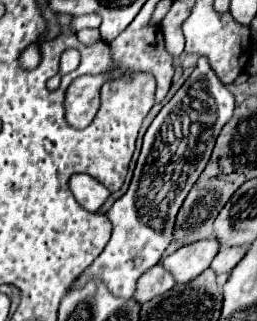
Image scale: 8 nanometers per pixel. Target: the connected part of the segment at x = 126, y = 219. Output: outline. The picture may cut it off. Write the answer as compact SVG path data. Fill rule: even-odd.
M205 57L197 59L197 65L193 69L193 73L189 75L189 79L183 85L172 99L161 109L155 117L145 137L143 137L143 147L141 147L141 155L133 173L133 181L129 185L129 191L115 201L115 205L107 211L107 217L113 223L113 237L107 243L103 252L95 259L95 261L85 269L85 273L71 285L71 289L75 289L77 285L85 283L87 277L103 282L106 287L117 297L131 297L135 293L135 285L139 281L139 277L155 267L161 259L165 249L169 247L169 243L173 241L173 227L175 227L175 217L187 197L187 193L191 191L191 187L195 185L195 181L199 179L201 171L205 169L207 161L209 161L209 153L211 153L211 145L213 139L207 143L207 149L199 155L197 161L197 169L193 169L195 165L189 161L175 163L173 161L173 153L169 151L169 145L165 143L163 135L161 135L161 127L170 113L178 109L182 103L182 99L187 95L191 87L201 87L205 89L217 105L217 121L213 125L213 139L217 137L217 133L221 131L221 127L229 121L229 117L233 115L233 95L229 93L229 89L219 81L219 77L215 75L215 71L211 69L209 61Z

